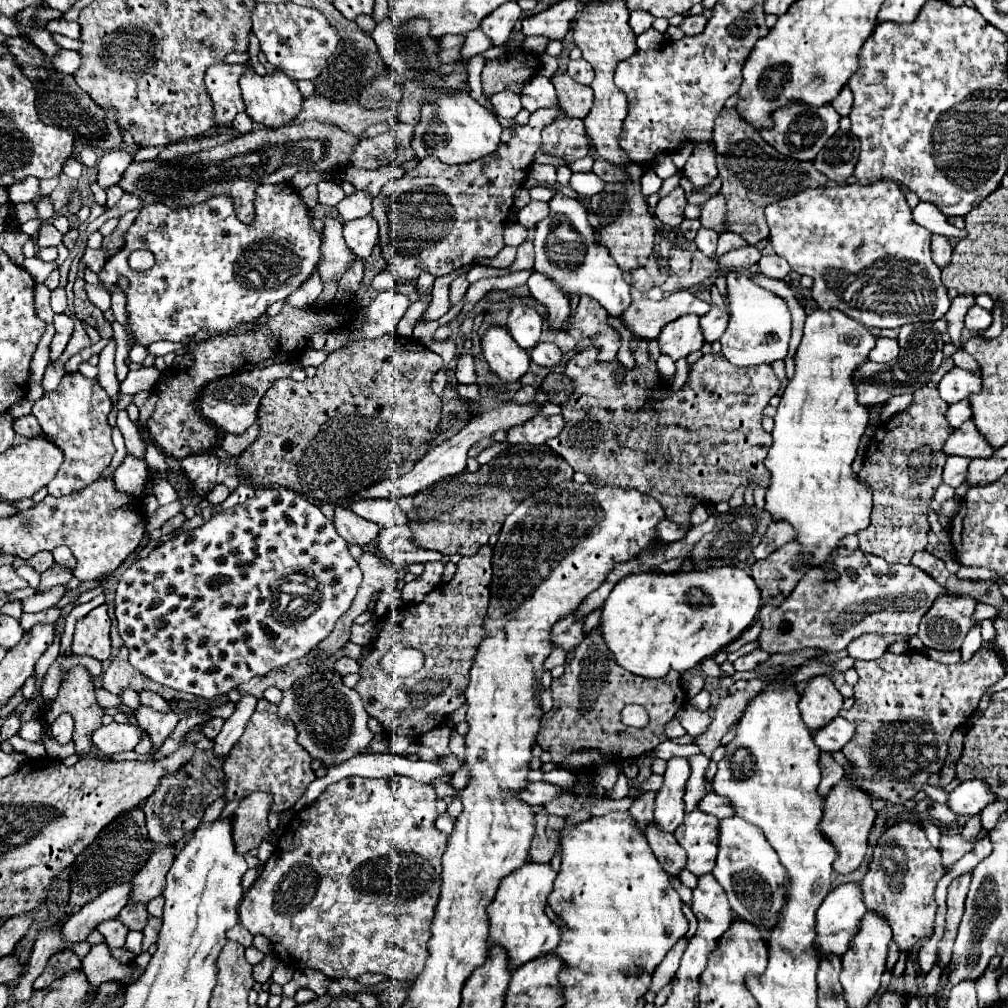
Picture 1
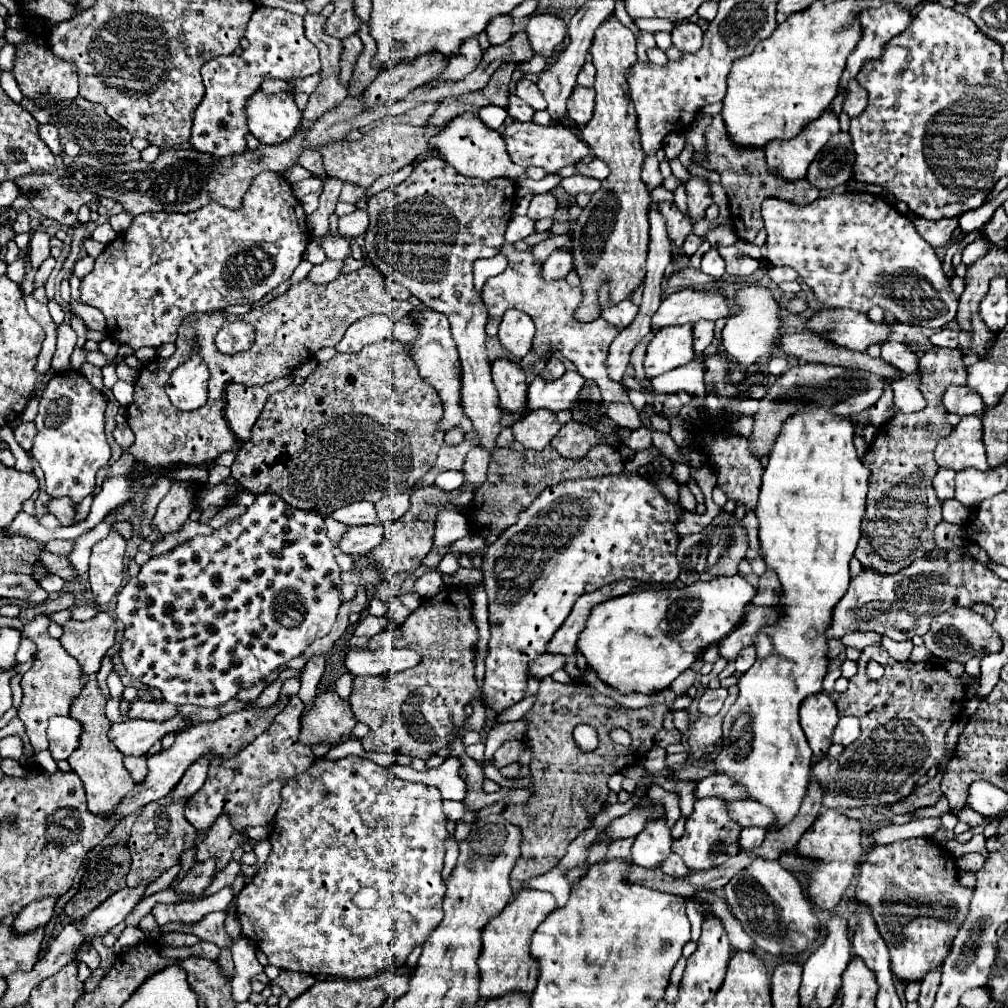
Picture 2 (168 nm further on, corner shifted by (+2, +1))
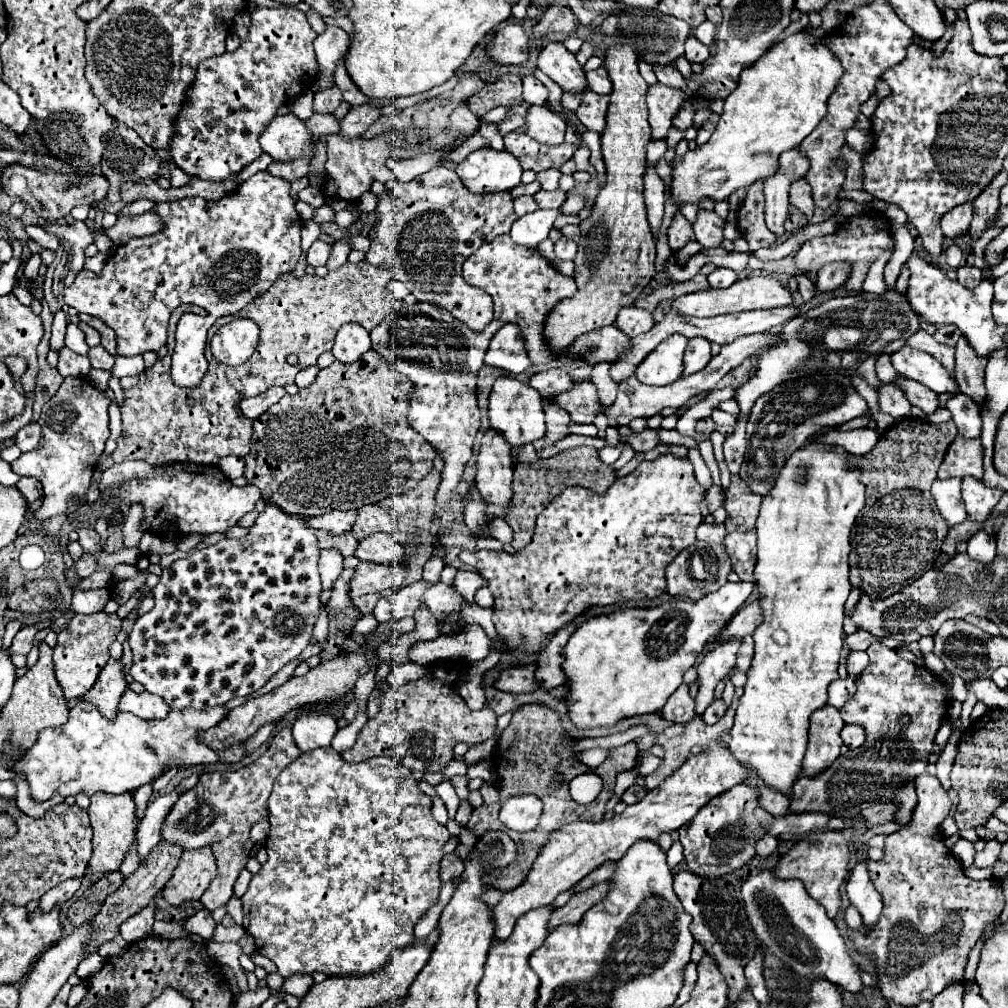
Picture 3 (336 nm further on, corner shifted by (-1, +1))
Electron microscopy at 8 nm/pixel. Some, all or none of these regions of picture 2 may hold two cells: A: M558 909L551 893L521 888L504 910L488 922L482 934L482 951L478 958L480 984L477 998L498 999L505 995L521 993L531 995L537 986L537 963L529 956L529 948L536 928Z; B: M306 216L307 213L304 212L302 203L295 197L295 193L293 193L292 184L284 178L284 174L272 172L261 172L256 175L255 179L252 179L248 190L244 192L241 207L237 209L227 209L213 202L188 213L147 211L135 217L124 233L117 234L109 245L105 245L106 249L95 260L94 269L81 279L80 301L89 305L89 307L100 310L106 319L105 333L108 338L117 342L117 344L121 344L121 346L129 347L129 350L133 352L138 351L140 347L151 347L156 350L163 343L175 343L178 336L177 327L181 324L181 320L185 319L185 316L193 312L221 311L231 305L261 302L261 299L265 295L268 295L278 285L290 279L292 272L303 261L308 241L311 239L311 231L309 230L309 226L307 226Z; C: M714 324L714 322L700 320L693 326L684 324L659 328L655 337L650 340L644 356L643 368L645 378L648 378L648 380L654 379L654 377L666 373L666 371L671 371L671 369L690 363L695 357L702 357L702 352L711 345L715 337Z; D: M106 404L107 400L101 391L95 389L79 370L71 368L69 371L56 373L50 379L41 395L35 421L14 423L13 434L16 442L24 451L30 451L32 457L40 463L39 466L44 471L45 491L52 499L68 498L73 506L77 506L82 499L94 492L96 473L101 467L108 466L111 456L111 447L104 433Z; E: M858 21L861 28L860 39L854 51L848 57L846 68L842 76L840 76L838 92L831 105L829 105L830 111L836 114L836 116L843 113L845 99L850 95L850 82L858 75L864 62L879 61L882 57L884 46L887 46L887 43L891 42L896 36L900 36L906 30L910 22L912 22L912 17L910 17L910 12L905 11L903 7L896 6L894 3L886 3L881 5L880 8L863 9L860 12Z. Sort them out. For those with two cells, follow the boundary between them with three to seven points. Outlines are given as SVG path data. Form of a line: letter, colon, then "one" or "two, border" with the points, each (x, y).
A: one
B: one
C: two, border (692, 326), (691, 346), (696, 356)
D: two, border (33, 421), (36, 433), (30, 450)
E: one

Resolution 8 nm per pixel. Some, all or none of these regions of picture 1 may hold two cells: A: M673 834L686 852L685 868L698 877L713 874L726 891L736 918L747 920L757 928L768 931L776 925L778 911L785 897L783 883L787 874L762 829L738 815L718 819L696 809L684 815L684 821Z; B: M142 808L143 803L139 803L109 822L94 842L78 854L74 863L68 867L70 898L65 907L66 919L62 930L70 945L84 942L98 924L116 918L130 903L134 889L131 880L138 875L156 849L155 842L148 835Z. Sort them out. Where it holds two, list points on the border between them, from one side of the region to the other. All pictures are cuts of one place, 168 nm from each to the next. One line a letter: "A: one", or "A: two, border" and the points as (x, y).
A: two, border (719, 819), (717, 827), (717, 852), (711, 872)
B: two, border (131, 881), (116, 883), (108, 887), (89, 902), (86, 902), (77, 911), (66, 916)

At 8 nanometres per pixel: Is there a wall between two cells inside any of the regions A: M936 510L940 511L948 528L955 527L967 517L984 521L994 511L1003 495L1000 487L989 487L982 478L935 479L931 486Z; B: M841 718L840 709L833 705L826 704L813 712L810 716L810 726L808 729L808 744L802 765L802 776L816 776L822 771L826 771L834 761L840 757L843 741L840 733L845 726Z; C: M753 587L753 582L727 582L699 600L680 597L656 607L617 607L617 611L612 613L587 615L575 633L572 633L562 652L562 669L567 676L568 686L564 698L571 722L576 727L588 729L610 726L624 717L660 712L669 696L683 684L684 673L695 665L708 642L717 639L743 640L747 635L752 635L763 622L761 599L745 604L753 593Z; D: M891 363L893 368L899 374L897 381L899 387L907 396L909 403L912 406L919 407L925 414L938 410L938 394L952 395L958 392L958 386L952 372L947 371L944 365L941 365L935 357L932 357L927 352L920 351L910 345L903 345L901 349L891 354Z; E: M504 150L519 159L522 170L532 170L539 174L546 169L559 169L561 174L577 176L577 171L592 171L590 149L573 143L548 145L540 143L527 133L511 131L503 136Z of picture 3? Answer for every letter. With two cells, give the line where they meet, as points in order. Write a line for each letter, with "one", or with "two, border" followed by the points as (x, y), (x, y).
A: two, border (962, 478), (961, 496), (968, 516)
B: one
C: two, border (744, 605), (730, 618), (720, 632), (719, 638)
D: two, border (898, 376), (901, 375), (918, 380), (937, 394)
E: two, border (579, 146), (571, 158), (558, 168)

